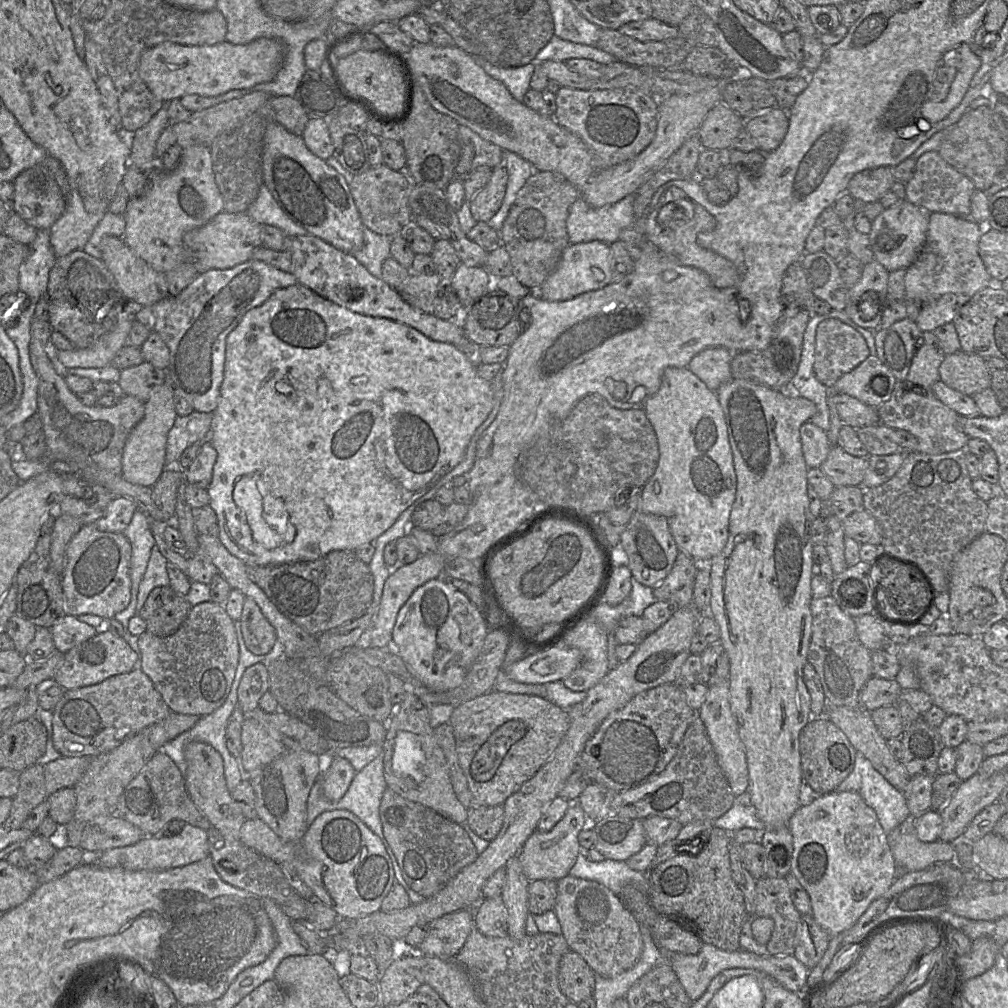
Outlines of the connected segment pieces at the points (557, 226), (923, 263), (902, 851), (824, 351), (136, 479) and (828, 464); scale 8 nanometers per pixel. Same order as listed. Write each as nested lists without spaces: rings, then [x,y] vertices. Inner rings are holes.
[[[534,171],[519,190],[500,230],[500,237],[501,245],[510,256],[512,275],[529,289],[538,290],[570,244],[566,221],[571,205],[580,195],[565,177],[551,171]]]
[[[930,213],[925,243],[917,259],[906,269],[905,306],[907,318],[916,323],[922,332],[934,331],[937,327],[951,323],[957,311],[978,291],[991,284],[980,255],[979,240],[985,225],[980,225],[967,217],[945,213]]]
[[[912,817],[907,818],[887,834],[887,840],[896,865],[908,872],[924,870],[936,863],[956,863],[956,852],[953,844],[940,839],[934,842],[919,840],[914,827],[914,818]]]
[[[828,319],[817,326],[813,369],[816,378],[830,391],[840,377],[856,368],[869,355],[869,348],[864,337],[842,321]]]
[[[166,371],[166,381],[152,390],[144,403],[144,417],[126,440],[122,455],[122,476],[127,482],[152,488],[165,471],[167,437],[177,417],[173,397],[174,388]]]
[[[832,445],[826,460],[819,469],[835,487],[861,487],[867,466],[867,458],[852,456],[838,445]]]

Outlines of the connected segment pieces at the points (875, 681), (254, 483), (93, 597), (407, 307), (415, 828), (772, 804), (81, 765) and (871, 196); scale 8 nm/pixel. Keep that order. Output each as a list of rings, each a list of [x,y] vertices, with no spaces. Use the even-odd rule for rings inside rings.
[[[871,677],[860,691],[859,705],[867,711],[896,705],[901,692],[902,688],[895,679]]]
[[[250,474],[240,478],[234,487],[233,499],[236,505],[245,513],[247,522],[252,532],[252,537],[254,541],[258,544],[261,541],[261,521],[266,521],[265,519],[256,520],[254,516],[255,503],[263,501],[262,495],[258,490],[262,483],[260,482],[260,474]]]
[[[94,524],[83,525],[66,548],[61,575],[65,615],[91,614],[109,620],[123,611],[131,599],[131,551],[124,533],[102,532]]]
[[[312,235],[287,237],[286,251],[291,254],[293,264],[291,273],[299,284],[350,311],[403,323],[437,342],[457,345],[465,337],[461,327],[461,317],[454,321],[447,321],[414,308],[397,290],[369,273],[353,255],[338,250],[319,237]]]
[[[389,787],[382,796],[379,816],[383,834],[396,857],[404,880],[424,898],[439,892],[479,855],[461,824],[400,796]]]
[[[732,379],[722,384],[716,391],[720,406],[727,423],[729,442],[733,453],[733,463],[737,477],[736,498],[729,517],[728,541],[720,554],[715,556],[708,566],[711,580],[711,599],[707,613],[711,615],[720,628],[720,644],[726,650],[730,661],[729,702],[732,714],[738,722],[739,735],[745,746],[749,772],[748,792],[751,804],[756,808],[758,818],[767,828],[782,828],[788,826],[793,814],[800,808],[800,785],[803,779],[799,735],[802,728],[812,718],[810,709],[811,698],[803,680],[803,667],[807,662],[807,654],[812,636],[812,600],[811,579],[815,566],[813,564],[813,543],[810,538],[810,528],[815,519],[810,511],[808,498],[808,480],[800,427],[817,413],[816,405],[801,396],[788,391],[777,391],[746,379]]]
[[[61,757],[44,765],[47,796],[59,789],[73,787],[87,770],[93,757]]]
[[[881,166],[855,174],[848,183],[847,192],[854,200],[879,202],[896,179],[891,167]]]

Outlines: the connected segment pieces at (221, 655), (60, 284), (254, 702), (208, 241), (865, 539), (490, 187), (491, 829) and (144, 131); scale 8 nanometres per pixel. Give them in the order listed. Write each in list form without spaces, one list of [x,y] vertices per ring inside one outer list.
[[[213,601],[197,604],[173,635],[158,637],[143,632],[138,636],[138,647],[141,652],[141,670],[151,679],[172,712],[201,717],[214,712],[227,699],[239,662],[239,646],[234,620],[224,607]]]
[[[75,250],[56,259],[49,274],[47,298],[49,301],[49,322],[53,331],[63,334],[75,348],[79,349],[90,347],[100,336],[110,331],[128,301],[104,261],[83,250]]]
[[[257,663],[247,668],[238,687],[237,705],[248,713],[258,707],[259,700],[269,690],[267,667]]]
[[[220,212],[204,226],[192,229],[183,236],[183,244],[188,251],[188,261],[165,273],[170,296],[179,295],[200,274],[211,269],[230,269],[252,259],[254,251],[262,247],[262,225],[253,221],[247,213]]]
[[[865,509],[853,512],[841,524],[845,536],[859,544],[880,546],[882,543],[881,528],[877,520]]]
[[[504,165],[492,169],[487,184],[469,201],[474,220],[489,221],[500,209],[508,182],[508,174]]]
[[[502,805],[493,807],[470,806],[467,808],[467,823],[475,834],[488,841],[500,832],[504,820]]]
[[[164,106],[146,125],[135,131],[128,165],[157,168],[156,143],[162,131],[170,124],[167,108]]]

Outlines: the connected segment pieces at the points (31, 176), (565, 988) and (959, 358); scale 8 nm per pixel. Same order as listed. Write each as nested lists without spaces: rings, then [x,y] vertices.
[[[37,164],[21,172],[13,181],[14,204],[11,212],[18,214],[36,229],[50,229],[65,209],[65,196],[57,181],[44,164]]]
[[[570,950],[562,956],[559,964],[559,988],[569,1000],[579,1004],[593,996],[595,975],[583,958]]]
[[[961,350],[946,355],[939,366],[940,381],[968,396],[990,388],[991,374],[986,359]]]

